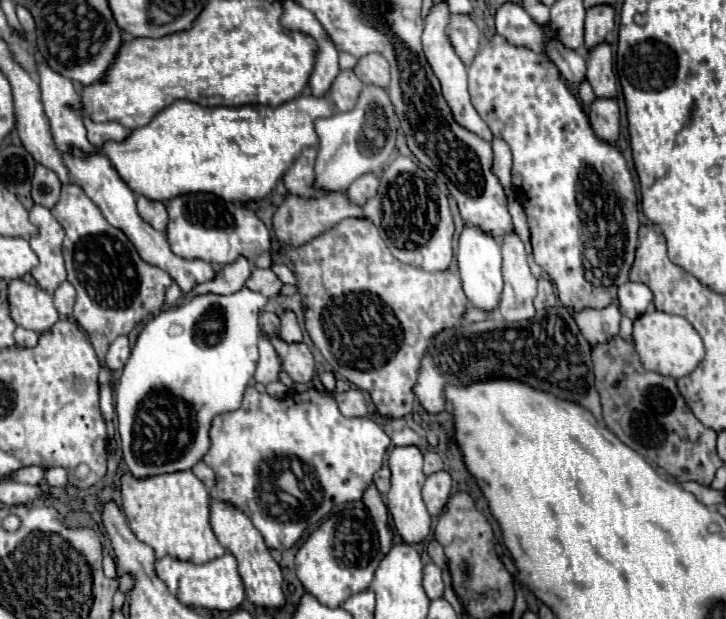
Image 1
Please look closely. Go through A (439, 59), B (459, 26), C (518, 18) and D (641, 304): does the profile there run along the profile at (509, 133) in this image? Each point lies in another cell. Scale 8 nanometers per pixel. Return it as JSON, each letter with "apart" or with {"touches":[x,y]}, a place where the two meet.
{"A":{"touches":[473,104]},"B":{"touches":[476,55]},"C":{"touches":[519,45]},"D":{"touches":[618,287]}}

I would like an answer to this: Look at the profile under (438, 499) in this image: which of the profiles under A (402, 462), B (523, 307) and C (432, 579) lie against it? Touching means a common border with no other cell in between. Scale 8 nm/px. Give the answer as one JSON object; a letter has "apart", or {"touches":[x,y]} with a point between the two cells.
{"A":{"touches":[423,500]},"B":"apart","C":"apart"}

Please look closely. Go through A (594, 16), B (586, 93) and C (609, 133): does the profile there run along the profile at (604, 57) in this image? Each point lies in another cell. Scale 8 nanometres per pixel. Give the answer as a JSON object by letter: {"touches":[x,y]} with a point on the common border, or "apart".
{"A":{"touches":[595,45]},"B":{"touches":[591,86]},"C":{"touches":[605,97]}}

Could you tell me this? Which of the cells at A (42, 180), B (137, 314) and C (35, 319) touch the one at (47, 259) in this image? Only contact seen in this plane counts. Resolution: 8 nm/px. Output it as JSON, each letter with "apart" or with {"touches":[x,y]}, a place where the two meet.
{"A":{"touches":[42,206]},"B":{"touches":[62,241]},"C":{"touches":[45,290]}}

